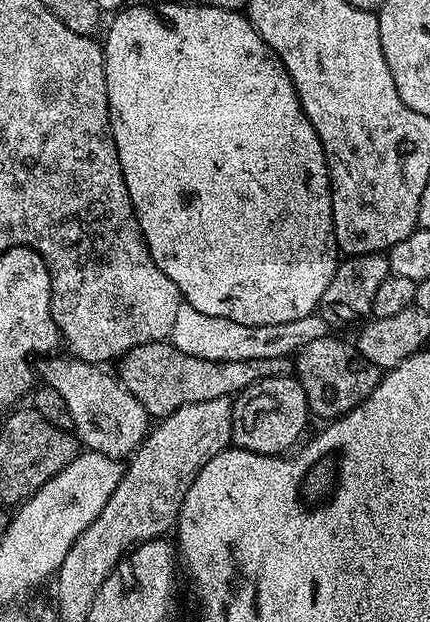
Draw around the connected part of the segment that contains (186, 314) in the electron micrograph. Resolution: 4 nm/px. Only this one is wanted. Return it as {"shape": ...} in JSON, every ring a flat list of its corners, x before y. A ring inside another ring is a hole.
{"shape":[[181,305,175,315,175,324,171,328,168,341,172,342,179,352,187,352,187,356,199,356,199,360,215,362,242,362,243,360,271,360,272,358,288,358,296,355,311,340,319,340,330,333,330,326,321,319,320,313,314,312,299,320,291,320,287,324,263,324,248,326,235,324,235,320,223,320,219,316,205,315,199,308]]}

